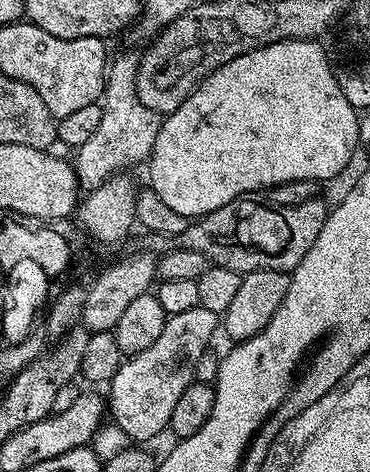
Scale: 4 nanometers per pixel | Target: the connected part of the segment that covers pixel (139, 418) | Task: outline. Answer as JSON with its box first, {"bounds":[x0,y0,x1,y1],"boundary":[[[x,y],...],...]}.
{"bounds":[109,305,220,443],"boundary":[[[200,305],[193,307],[193,311],[181,311],[181,315],[170,315],[161,330],[161,339],[145,347],[145,351],[130,354],[122,362],[109,382],[109,417],[132,442],[147,443],[143,441],[153,440],[170,426],[173,406],[181,399],[185,387],[195,380],[197,359],[212,348],[211,340],[220,325],[217,314]]]}

